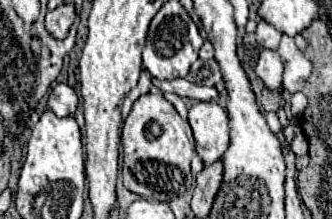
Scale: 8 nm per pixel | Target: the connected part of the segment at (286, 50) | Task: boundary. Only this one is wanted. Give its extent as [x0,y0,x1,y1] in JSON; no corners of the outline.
[278,35,312,94]

